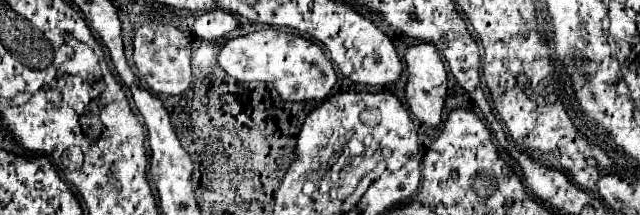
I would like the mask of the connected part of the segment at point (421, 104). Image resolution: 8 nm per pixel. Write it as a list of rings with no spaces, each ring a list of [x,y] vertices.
[[[417,44],[409,46],[405,50],[405,72],[407,72],[407,84],[405,84],[405,98],[411,108],[411,112],[425,124],[425,126],[437,126],[441,122],[445,98],[447,98],[447,72],[441,60],[441,54],[435,50],[433,44]]]

